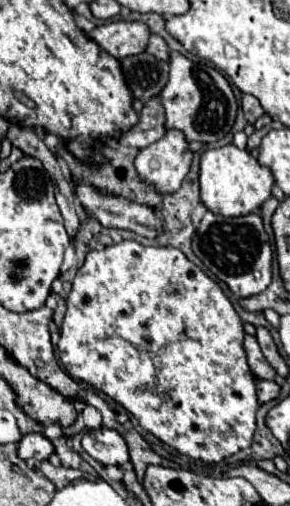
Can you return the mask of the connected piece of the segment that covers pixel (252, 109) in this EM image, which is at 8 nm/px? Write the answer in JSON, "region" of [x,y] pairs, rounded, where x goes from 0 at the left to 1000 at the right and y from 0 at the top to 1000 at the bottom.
{"region":[[[869,188],[834,192],[834,219],[841,219],[855,243],[876,243],[883,235],[897,235],[910,227],[910,215],[903,215],[897,200],[883,192],[869,192]]]}

